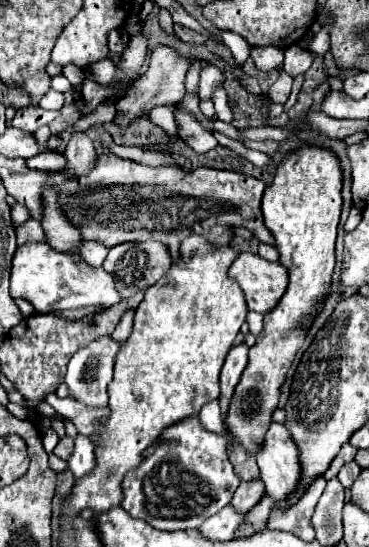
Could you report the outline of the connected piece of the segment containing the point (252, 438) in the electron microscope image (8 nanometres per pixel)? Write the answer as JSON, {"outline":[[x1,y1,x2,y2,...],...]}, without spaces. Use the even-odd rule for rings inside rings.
{"outline":[[300,148,288,156,262,196,264,224,274,236,274,248,278,250,278,262,288,270,288,288,274,310,264,314,264,328,250,348,248,366,230,400,230,412,224,420,226,432,238,442,250,456,256,456,262,448,264,436,272,422,272,412,278,408,280,388,286,380,286,372,292,366,296,352,300,350,314,318,322,310,322,298,332,286,334,270,334,242,342,208,342,170,336,156,320,148]]}

